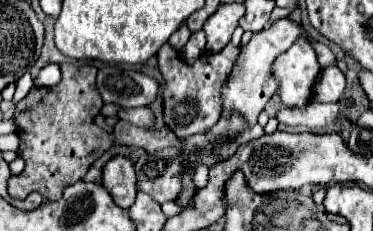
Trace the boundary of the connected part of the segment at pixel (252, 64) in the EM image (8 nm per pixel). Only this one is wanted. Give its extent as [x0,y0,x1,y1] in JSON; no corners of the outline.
[223,18,335,126]

